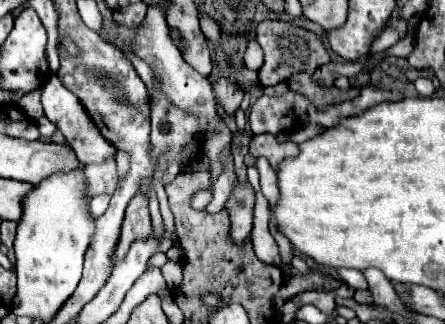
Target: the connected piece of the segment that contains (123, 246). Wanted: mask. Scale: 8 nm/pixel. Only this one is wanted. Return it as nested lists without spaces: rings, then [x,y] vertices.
[[[136,194],[128,208],[126,208],[126,218],[122,224],[122,232],[120,232],[120,242],[116,246],[116,260],[122,260],[124,254],[128,252],[130,244],[136,238],[146,238],[152,232],[150,226],[150,210],[148,210],[148,200],[144,198],[144,194]]]

